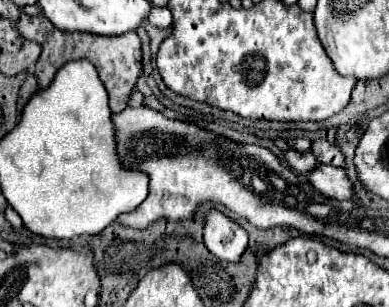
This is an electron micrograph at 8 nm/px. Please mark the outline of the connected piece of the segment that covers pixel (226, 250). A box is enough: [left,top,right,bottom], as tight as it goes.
[203,209,249,263]

